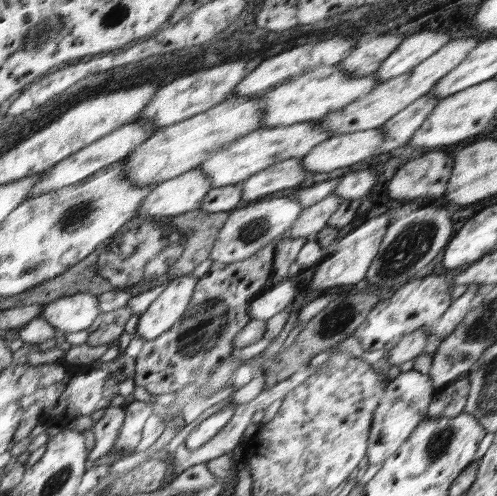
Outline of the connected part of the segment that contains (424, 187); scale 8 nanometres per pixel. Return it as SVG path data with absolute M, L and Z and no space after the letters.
M430 151L424 153L418 158L410 159L409 162L400 166L398 172L390 180L390 198L420 198L426 194L434 194L434 196L442 196L446 194L446 183L450 179L452 167L454 166L454 158L448 156L443 151Z

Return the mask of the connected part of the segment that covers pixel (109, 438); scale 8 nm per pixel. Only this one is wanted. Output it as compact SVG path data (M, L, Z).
M108 407L106 413L92 426L95 436L94 447L89 452L88 463L92 464L101 456L108 454L113 448L113 441L118 436L118 430L122 428L125 419L124 407Z

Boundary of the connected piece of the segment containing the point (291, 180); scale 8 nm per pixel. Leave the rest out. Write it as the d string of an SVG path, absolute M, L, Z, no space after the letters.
M293 157L276 164L270 164L265 171L257 172L250 179L243 180L241 202L245 204L259 199L277 195L286 188L298 187L306 178L310 178L310 171L304 171L302 161Z

